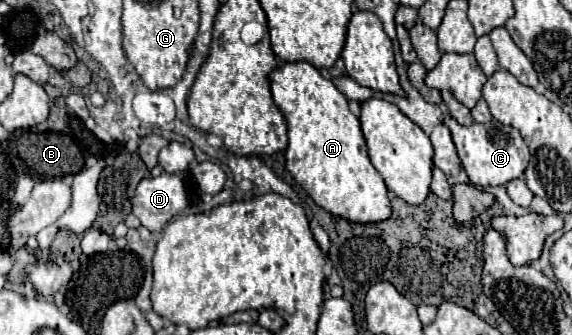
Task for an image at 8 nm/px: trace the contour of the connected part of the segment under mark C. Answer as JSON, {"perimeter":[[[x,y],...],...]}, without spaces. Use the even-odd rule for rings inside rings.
{"perimeter":[[[447,118],[445,124],[451,130],[453,142],[457,146],[457,154],[463,162],[463,168],[465,168],[471,184],[487,188],[487,186],[507,184],[509,180],[523,176],[527,162],[529,162],[529,148],[513,126],[505,126],[497,120],[485,122],[485,124],[473,122],[471,126],[461,126],[453,118]]]}

